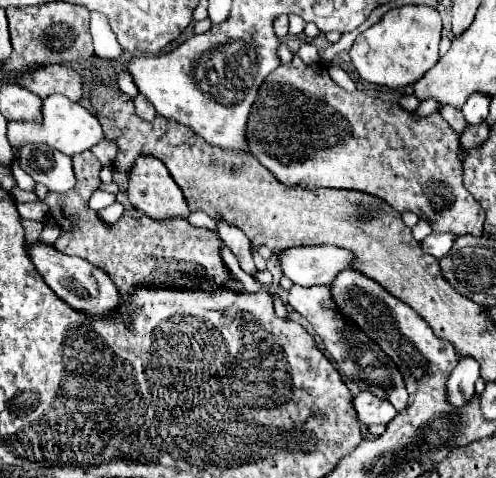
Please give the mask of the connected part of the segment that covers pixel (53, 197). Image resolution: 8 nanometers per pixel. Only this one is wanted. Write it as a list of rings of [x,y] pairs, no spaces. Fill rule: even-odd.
[[[91,151],[73,155],[73,171],[77,183],[71,191],[63,195],[49,191],[45,197],[45,203],[51,205],[51,215],[61,213],[61,217],[65,217],[71,225],[59,235],[59,239],[55,241],[55,249],[65,255],[77,255],[93,263],[95,267],[101,267],[113,279],[125,301],[137,287],[187,289],[205,283],[209,285],[209,289],[231,289],[235,279],[231,277],[229,267],[223,263],[223,241],[215,231],[197,229],[183,217],[157,221],[145,217],[145,213],[137,209],[129,209],[127,213],[123,213],[117,223],[105,223],[95,211],[89,209],[89,197],[101,185],[99,159]]]

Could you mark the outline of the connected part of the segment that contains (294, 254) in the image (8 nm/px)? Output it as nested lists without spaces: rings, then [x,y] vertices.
[[[335,245],[293,247],[279,253],[281,271],[297,285],[331,285],[343,269],[353,269],[355,255]]]

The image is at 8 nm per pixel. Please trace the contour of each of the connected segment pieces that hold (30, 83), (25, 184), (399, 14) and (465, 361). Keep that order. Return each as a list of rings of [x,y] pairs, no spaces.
[[[47,65],[35,69],[33,73],[19,77],[17,83],[43,99],[53,93],[61,93],[73,101],[81,101],[83,97],[83,77],[67,65]]]
[[[17,159],[13,161],[13,175],[15,175],[15,179],[17,179],[17,187],[21,187],[21,189],[25,189],[25,191],[31,191],[34,192],[35,188],[35,181],[32,177],[29,177],[29,175],[25,175],[23,173],[23,169],[19,167],[19,163],[17,163]]]
[[[403,5],[387,11],[379,23],[359,35],[349,49],[349,57],[361,79],[387,87],[415,83],[439,61],[441,15],[431,5]]]
[[[465,355],[461,357],[459,365],[453,369],[451,377],[449,377],[449,403],[451,405],[465,405],[465,401],[469,401],[469,397],[475,393],[475,381],[479,379],[479,363]]]

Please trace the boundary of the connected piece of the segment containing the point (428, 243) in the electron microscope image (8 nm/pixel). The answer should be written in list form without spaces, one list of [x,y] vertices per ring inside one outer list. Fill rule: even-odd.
[[[431,233],[429,237],[425,237],[421,241],[421,249],[425,253],[441,259],[441,257],[445,257],[449,253],[455,239],[457,239],[457,235],[453,235],[453,233]]]

